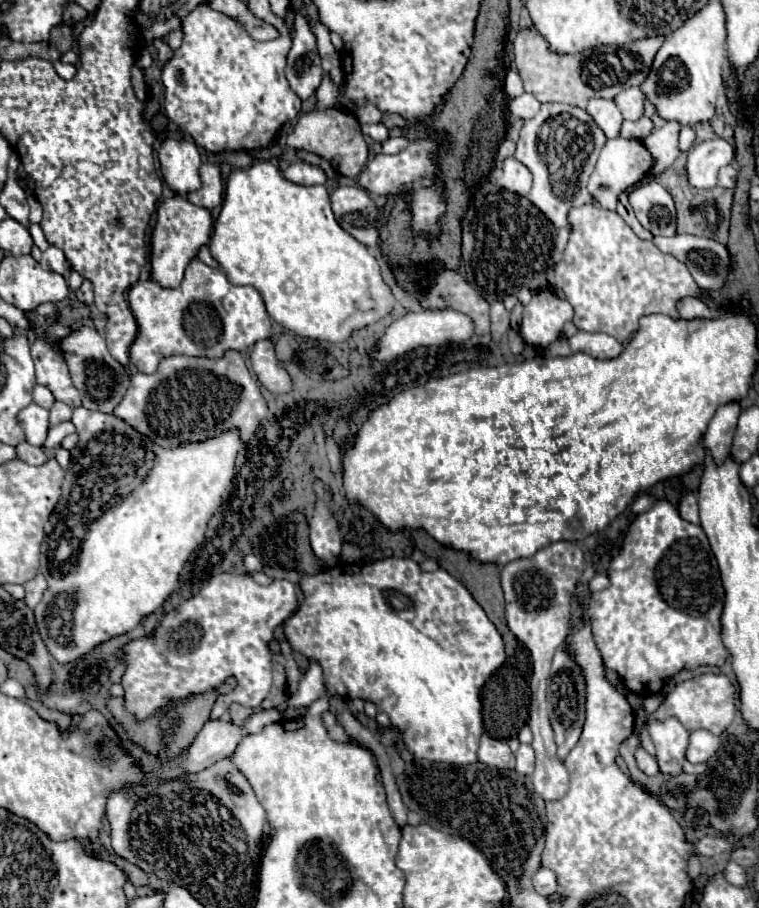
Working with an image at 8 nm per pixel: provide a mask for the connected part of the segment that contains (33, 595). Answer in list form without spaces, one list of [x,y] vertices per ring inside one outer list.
[[[37,573],[31,581],[27,581],[25,585],[25,601],[27,601],[27,605],[31,605],[31,609],[35,609],[35,605],[41,601],[41,597],[43,597],[43,593],[45,593],[45,589],[47,589],[47,581],[45,581],[45,577],[43,577],[43,573]]]

